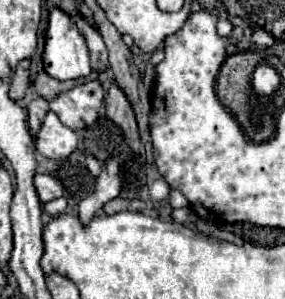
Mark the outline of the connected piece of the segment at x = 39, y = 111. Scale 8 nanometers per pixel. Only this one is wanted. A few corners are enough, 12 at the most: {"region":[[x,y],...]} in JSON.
{"region":[[34,98],[28,106],[28,126],[32,138],[38,136],[48,114],[48,102]]}

